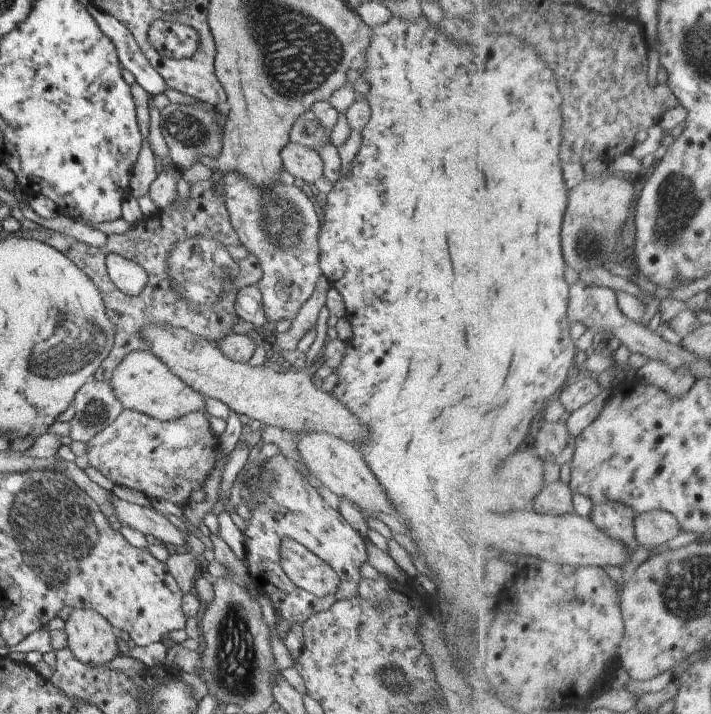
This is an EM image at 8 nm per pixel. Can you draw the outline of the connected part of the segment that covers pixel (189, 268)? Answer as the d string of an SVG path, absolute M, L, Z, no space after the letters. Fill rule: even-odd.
M210 180L192 183L190 185L190 198L185 208L176 210L173 202L168 208L156 212L155 215L157 218L155 218L155 220L147 220L146 222L143 220L143 222L139 222L139 224L143 224L143 226L147 227L147 234L151 234L149 230L153 230L153 232L159 234L159 236L151 236L151 238L155 238L155 240L159 242L159 252L157 252L159 261L161 261L163 256L169 254L169 246L171 246L171 244L175 245L171 254L168 255L168 268L165 269L170 278L172 278L171 291L169 291L170 287L167 288L167 298L163 298L163 294L165 294L163 285L165 280L163 280L163 276L149 276L149 280L146 280L146 285L142 292L133 296L121 293L109 279L99 279L99 266L103 266L103 256L107 253L111 253L111 250L115 252L115 248L119 248L113 236L107 238L107 246L105 246L103 250L99 250L99 247L89 246L83 242L77 241L70 235L51 231L43 227L38 227L34 230L19 228L13 233L15 237L33 239L34 241L45 243L47 246L59 251L59 254L62 254L67 260L70 260L87 278L91 279L91 282L94 282L105 305L109 306L117 313L120 322L115 325L115 334L111 350L95 369L95 374L92 374L93 380L107 383L113 369L121 362L121 359L126 354L129 354L131 351L146 350L146 344L140 339L140 330L149 323L182 328L205 337L209 342L215 342L215 344L219 339L223 340L227 333L231 333L229 327L235 324L235 320L237 320L233 306L236 296L235 288L243 288L243 286L249 285L254 286L261 278L262 272L258 265L258 258L248 253L242 247L235 231L231 228L230 222L228 221L228 214L224 207L224 198L222 196L221 180L217 185L213 185Z

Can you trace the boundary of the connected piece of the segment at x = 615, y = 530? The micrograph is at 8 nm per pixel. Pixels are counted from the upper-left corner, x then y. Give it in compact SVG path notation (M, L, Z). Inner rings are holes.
M623 502L594 504L591 512L592 522L602 527L611 538L627 542L630 550L637 550L635 510Z

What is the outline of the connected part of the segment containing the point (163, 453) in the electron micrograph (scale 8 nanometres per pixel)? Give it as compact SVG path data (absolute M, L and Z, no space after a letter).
M122 409L118 417L101 432L98 432L88 443L85 457L89 466L111 480L117 486L125 486L131 490L138 490L149 500L169 501L173 506L180 508L189 502L189 494L195 490L202 490L207 478L224 466L228 455L223 455L219 449L219 437L211 431L207 414L193 411L179 418L169 421L158 421L146 414Z

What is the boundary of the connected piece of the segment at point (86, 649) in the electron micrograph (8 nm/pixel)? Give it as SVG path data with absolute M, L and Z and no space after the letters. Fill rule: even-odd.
M73 609L64 621L67 648L83 664L103 667L117 656L117 644L107 619L91 609Z

